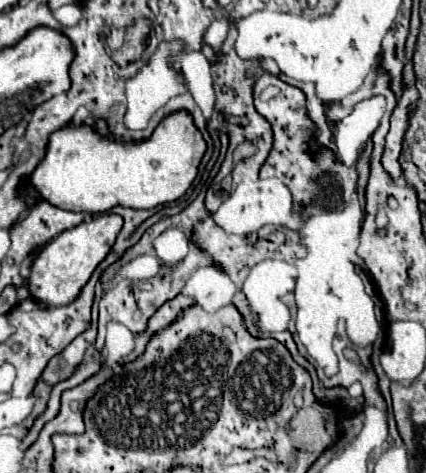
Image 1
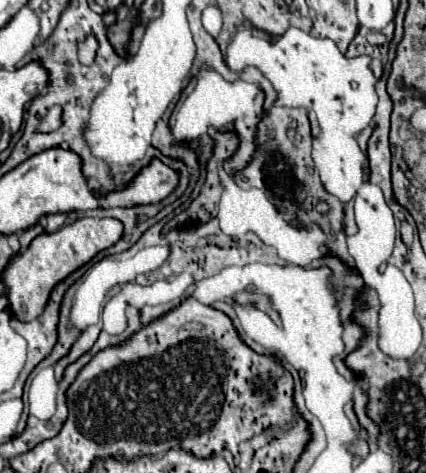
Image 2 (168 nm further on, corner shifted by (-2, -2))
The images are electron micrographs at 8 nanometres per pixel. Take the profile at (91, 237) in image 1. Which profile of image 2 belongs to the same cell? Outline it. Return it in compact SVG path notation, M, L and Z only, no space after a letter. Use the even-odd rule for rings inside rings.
M78 218L72 224L62 226L54 234L36 236L24 252L14 256L12 264L2 274L2 282L6 284L4 294L10 298L12 314L24 322L38 318L44 312L44 306L48 306L48 298L54 286L84 264L88 264L98 252L114 246L120 236L122 222L116 218Z

